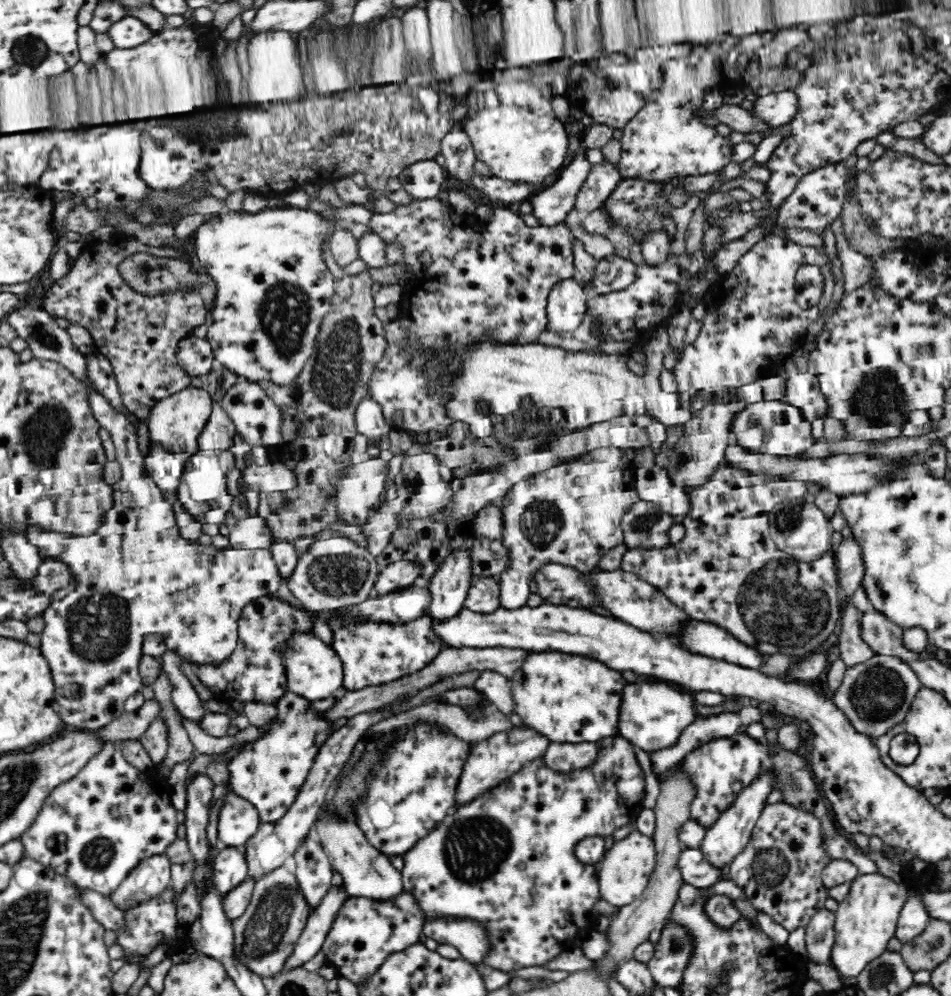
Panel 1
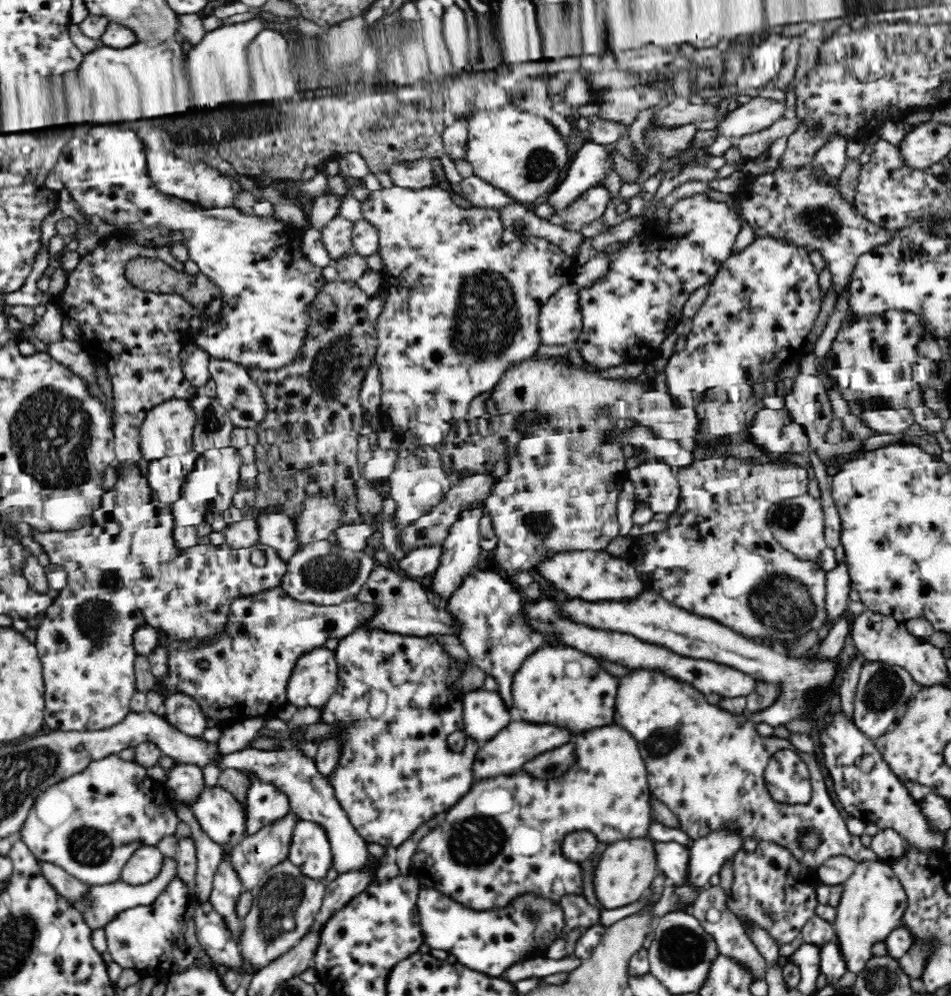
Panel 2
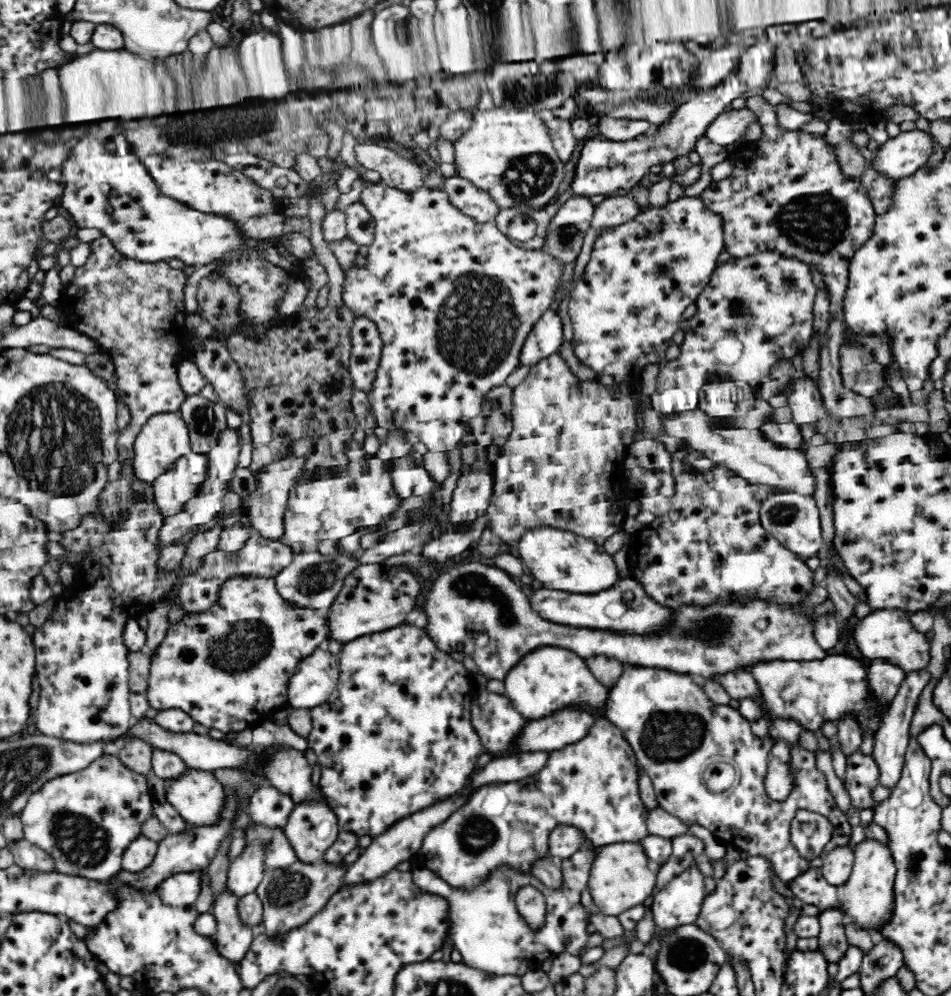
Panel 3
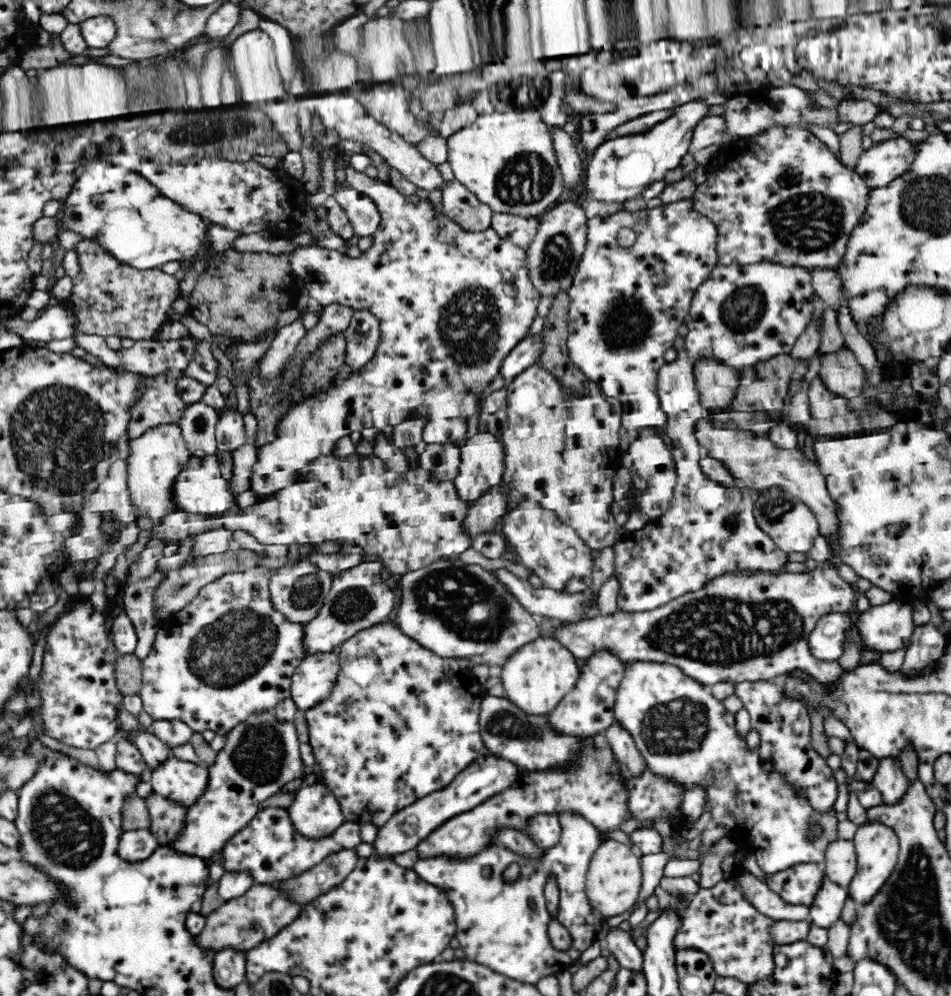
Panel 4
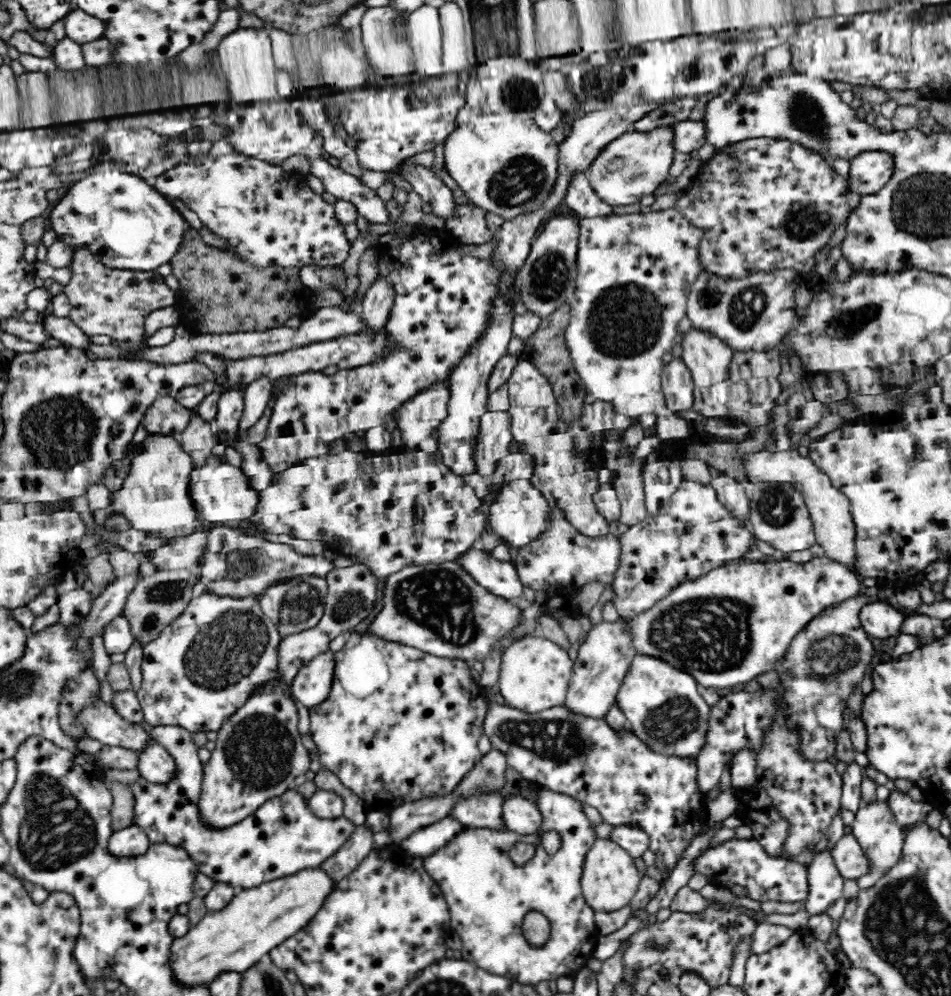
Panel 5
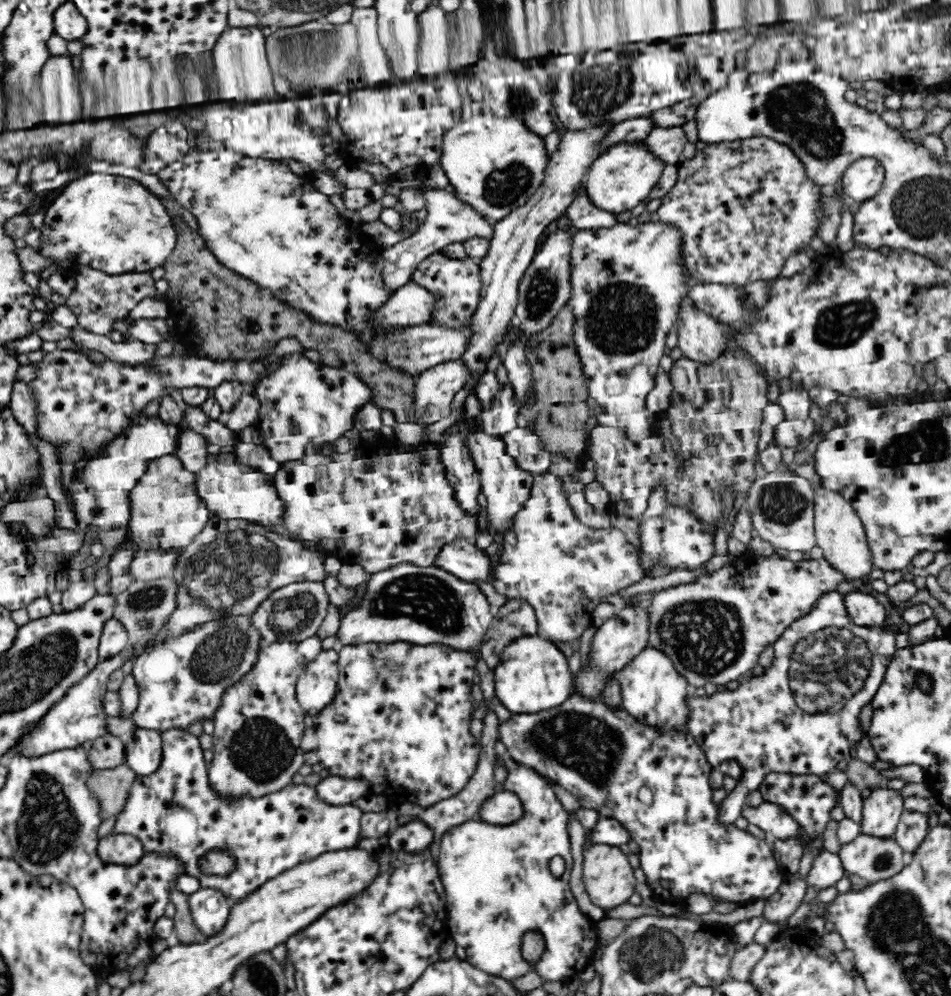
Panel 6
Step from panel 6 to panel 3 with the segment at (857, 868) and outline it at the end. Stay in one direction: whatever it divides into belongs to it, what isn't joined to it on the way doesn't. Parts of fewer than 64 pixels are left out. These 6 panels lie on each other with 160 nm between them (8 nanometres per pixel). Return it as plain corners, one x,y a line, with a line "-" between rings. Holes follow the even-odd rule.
838,846
827,854
820,869
828,884
836,887
848,882
853,864
853,849
849,846

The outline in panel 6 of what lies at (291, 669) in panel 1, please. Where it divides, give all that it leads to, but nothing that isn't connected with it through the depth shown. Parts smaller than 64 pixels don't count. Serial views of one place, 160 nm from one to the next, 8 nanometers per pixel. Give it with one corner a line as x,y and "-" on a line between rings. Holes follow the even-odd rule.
337,648
320,652
306,665
296,684
296,695
308,714
318,714
336,697
339,677

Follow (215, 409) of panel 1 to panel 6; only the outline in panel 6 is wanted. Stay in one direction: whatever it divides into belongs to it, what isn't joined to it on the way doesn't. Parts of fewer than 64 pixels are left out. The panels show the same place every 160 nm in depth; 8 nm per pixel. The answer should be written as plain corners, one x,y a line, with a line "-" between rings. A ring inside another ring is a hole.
189,429
180,434
177,449
173,454
180,459
182,468
197,474
207,465
207,458
210,456
206,446
208,443
204,436

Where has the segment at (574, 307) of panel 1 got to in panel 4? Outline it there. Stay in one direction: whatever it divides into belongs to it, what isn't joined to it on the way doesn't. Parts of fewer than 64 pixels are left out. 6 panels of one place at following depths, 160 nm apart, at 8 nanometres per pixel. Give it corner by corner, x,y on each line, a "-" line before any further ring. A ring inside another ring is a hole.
539,335
522,339
500,364
500,374
507,385
530,365
534,365
542,351
542,339

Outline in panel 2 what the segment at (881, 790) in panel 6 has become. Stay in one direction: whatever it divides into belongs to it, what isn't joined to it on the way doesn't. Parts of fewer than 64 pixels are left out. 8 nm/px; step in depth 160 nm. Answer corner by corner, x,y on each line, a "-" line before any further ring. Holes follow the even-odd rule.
891,861
858,862
850,878
843,882
843,892
834,923
836,941
840,945
847,970
858,974
873,957
872,946
882,942
896,927
906,910
906,891
893,871

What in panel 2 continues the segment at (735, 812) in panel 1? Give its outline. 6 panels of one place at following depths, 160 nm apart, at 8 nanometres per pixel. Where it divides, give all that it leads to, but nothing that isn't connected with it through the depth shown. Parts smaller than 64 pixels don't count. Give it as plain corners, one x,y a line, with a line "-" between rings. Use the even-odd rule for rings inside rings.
712,832
704,838
693,842
689,848
688,864
684,884
690,889
700,889
709,886
709,880
718,874
722,864
734,856
742,847
743,842
735,832

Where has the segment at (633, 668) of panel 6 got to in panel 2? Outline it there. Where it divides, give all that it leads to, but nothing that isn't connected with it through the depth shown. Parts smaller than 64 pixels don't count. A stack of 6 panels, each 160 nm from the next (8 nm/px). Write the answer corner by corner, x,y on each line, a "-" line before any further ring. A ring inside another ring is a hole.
634,670
628,676
619,678
619,682
614,722
636,739
638,750
646,765
648,786
652,796
668,805
678,817
681,830
686,832
688,837
695,841
712,832
727,830
727,832
735,832
742,842
746,837
753,838
757,844
764,840
775,842
791,851
805,867
813,869
817,869
828,858
838,855
850,857
857,863
880,860
870,847
862,844
859,836
854,836
847,830
844,817
828,791
816,757
792,746
792,751
798,752
799,757
807,764
811,780
810,799
804,804
797,805
776,802
764,787
763,774
768,760
776,750
790,746
788,739
776,738
776,735
762,736
756,730
755,722
749,720
746,713
732,714
722,710
719,705
708,703
706,696
694,690
690,684
678,682
660,670
-
807,827
810,830
818,829
822,835
821,843
813,853
802,851
802,847
796,841
796,838
801,836
801,829

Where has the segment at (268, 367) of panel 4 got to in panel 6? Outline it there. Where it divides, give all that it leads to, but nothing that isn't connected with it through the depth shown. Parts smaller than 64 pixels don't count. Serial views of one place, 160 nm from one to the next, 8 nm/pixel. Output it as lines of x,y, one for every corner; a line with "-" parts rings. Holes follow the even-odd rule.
254,391
244,392
234,404
234,408
226,414
228,418
224,426
227,426
232,433
242,435
246,429
257,426
259,408
260,401
254,395

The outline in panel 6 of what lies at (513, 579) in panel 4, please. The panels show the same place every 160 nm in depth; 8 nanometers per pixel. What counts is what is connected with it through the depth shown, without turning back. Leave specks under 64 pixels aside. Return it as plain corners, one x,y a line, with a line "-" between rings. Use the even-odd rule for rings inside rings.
462,538
445,545
436,556
434,566
470,583
486,583
492,577
493,564
494,559
486,551

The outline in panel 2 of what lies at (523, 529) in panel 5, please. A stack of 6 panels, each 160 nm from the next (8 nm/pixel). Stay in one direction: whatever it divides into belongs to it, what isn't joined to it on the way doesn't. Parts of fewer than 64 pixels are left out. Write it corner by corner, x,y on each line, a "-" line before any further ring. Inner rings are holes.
561,551
540,562
535,567
543,582
568,598
585,601
633,601
641,593
647,592
646,584
640,581
638,572
626,558
617,558
602,551

